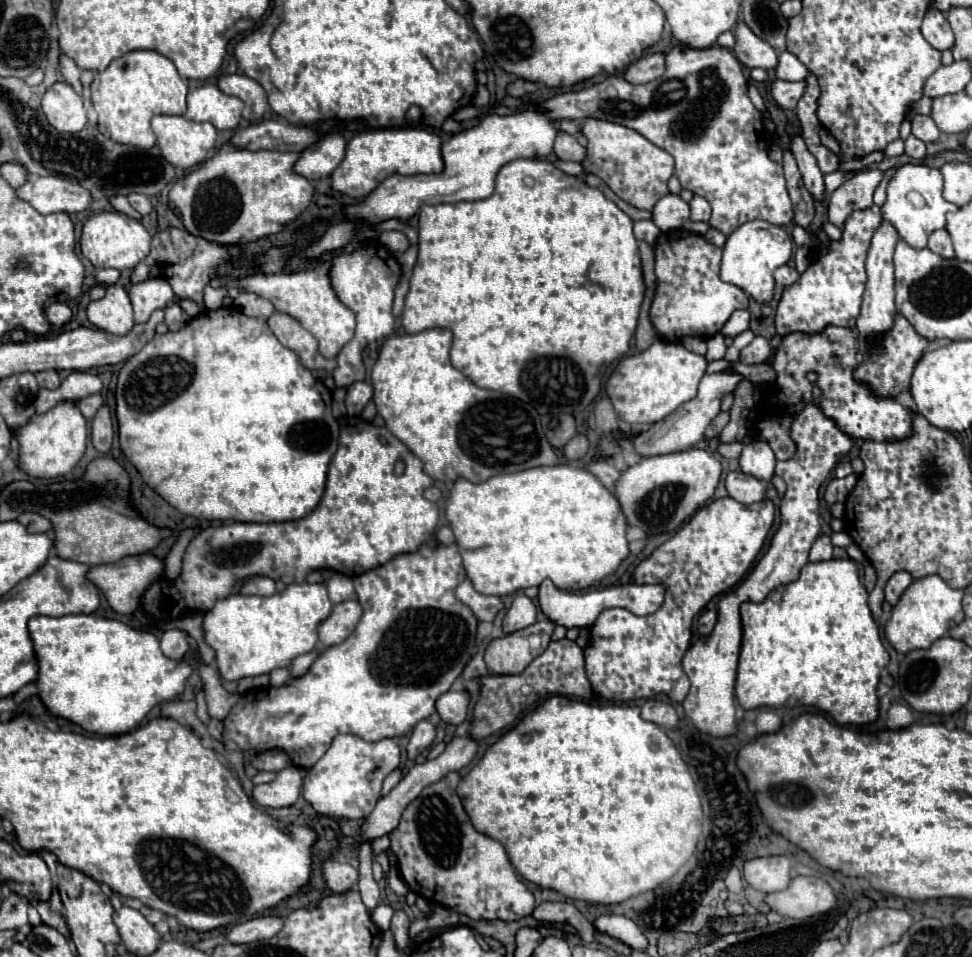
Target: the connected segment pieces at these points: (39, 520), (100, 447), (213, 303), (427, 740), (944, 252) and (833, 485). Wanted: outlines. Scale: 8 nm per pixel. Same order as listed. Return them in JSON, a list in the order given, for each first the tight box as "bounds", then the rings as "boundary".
[{"bounds":[17,513,51,533],"boundary":[[[21,513],[21,517],[17,517],[17,521],[23,523],[31,533],[51,531],[51,521],[47,517],[41,517],[39,513]]]},{"bounds":[91,405,113,453],"boundary":[[[103,405],[97,411],[95,419],[93,419],[91,439],[93,439],[93,447],[99,453],[107,453],[111,449],[111,443],[113,443],[113,421],[111,421],[111,413],[109,413],[107,405]]]},{"bounds":[203,287,225,309],"boundary":[[[205,287],[205,297],[203,297],[205,309],[219,309],[223,295],[225,295],[225,289],[211,289],[211,287]]]},{"bounds":[407,721,435,761],"boundary":[[[419,721],[411,733],[409,745],[407,745],[407,755],[413,761],[417,755],[427,751],[433,745],[435,739],[435,725],[429,721]]]},{"bounds":[929,229,955,259],"boundary":[[[937,229],[929,235],[929,249],[945,259],[953,259],[955,257],[955,251],[953,251],[953,245],[951,245],[951,237],[945,229]]]},{"bounds":[825,473,857,505],"boundary":[[[851,473],[849,477],[843,477],[843,479],[837,479],[837,477],[833,477],[829,483],[827,483],[827,487],[825,487],[825,501],[831,505],[831,503],[837,503],[837,501],[845,501],[847,499],[847,495],[853,491],[853,487],[855,487],[855,483],[857,483],[857,475],[855,473]]]}]

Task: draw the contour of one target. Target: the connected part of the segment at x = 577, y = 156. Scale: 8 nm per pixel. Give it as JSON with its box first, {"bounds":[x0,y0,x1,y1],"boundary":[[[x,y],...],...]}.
{"bounds":[553,131,585,161],"boundary":[[[563,131],[557,135],[553,151],[563,161],[581,161],[585,157],[585,147],[579,145],[579,141],[573,135]]]}

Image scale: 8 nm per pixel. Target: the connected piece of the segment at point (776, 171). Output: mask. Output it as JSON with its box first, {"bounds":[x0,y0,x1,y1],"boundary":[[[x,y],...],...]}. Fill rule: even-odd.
{"bounds":[537,45,793,235],"boundary":[[[675,45],[665,55],[665,73],[645,85],[631,85],[621,75],[609,77],[589,89],[567,91],[551,99],[539,101],[537,107],[553,119],[585,119],[595,117],[611,123],[625,125],[647,137],[657,147],[675,157],[675,177],[685,189],[705,197],[711,203],[713,215],[709,225],[731,235],[743,223],[753,219],[765,219],[773,225],[789,225],[793,219],[793,205],[785,189],[785,177],[779,163],[771,161],[765,145],[763,115],[753,107],[747,95],[747,79],[741,63],[725,47],[693,49],[687,45]]]}

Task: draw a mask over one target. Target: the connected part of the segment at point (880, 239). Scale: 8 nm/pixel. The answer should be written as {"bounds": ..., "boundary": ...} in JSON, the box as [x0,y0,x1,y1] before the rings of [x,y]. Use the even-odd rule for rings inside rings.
{"bounds":[857,221,899,339],"boundary":[[[883,221],[879,229],[875,231],[869,251],[867,251],[867,285],[865,285],[865,295],[863,295],[863,305],[861,305],[861,315],[857,319],[857,331],[861,339],[877,339],[885,331],[893,327],[893,315],[895,315],[895,291],[893,291],[893,249],[899,241],[897,229],[889,223]]]}

